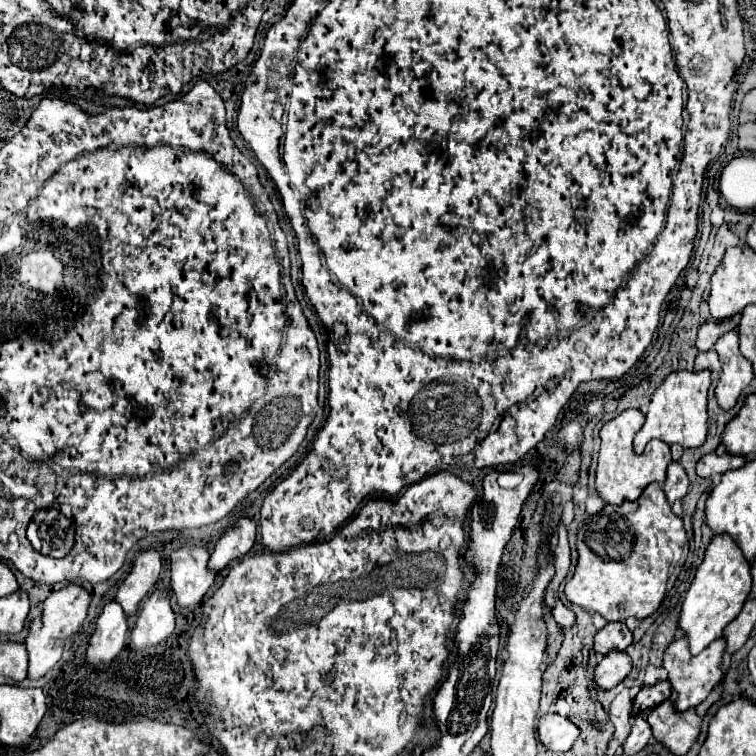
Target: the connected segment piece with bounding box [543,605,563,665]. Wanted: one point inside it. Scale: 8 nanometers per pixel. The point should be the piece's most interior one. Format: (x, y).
(554, 633)

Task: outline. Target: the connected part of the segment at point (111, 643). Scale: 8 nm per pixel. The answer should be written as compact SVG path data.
M109 601L103 607L103 613L97 619L97 629L89 639L87 661L93 665L113 661L115 655L125 647L125 635L127 635L125 613L117 601Z

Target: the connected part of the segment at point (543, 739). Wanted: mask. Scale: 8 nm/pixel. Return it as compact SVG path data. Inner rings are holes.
M547 713L547 715L543 715L539 719L537 737L539 737L539 743L545 749L565 753L565 751L571 749L571 745L579 737L579 729L567 717Z

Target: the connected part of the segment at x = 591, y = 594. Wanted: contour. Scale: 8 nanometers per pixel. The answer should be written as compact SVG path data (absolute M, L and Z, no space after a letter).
M659 483L647 485L637 501L625 501L619 507L605 505L577 533L579 561L571 581L565 585L565 597L585 611L603 615L605 621L649 617L669 591L669 567L673 559L669 541L685 545L687 535L683 521L673 515Z

